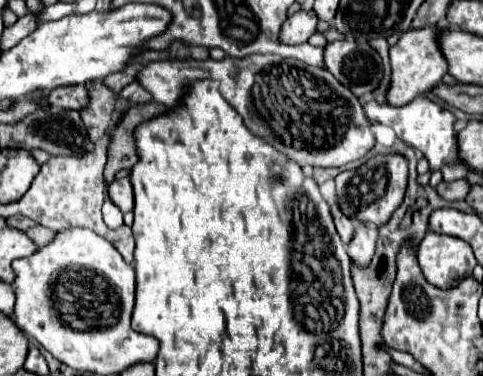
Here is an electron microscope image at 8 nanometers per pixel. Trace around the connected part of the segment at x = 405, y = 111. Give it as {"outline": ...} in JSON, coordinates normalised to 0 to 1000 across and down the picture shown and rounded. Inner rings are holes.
{"outline":[[[867,255],[867,261],[859,261],[851,277],[839,277],[839,282],[826,282],[826,287],[814,287],[814,282],[801,282],[801,277],[781,277],[776,266],[768,266],[760,282],[756,282],[756,303],[760,303],[760,314],[764,319],[776,319],[776,324],[785,324],[785,330],[797,330],[797,335],[810,335],[814,346],[818,346],[818,356],[822,356],[822,367],[830,367],[839,383],[847,383],[851,394],[859,394],[859,399],[867,399],[867,404],[876,404],[876,415],[884,420],[884,431],[888,431],[888,452],[896,457],[896,452],[909,452],[917,436],[938,436],[938,431],[950,431],[950,436],[959,436],[954,426],[950,426],[950,410],[946,410],[946,367],[942,367],[942,309],[917,282],[917,277],[909,277],[909,271],[896,271],[892,261],[884,261],[884,255]]]}

